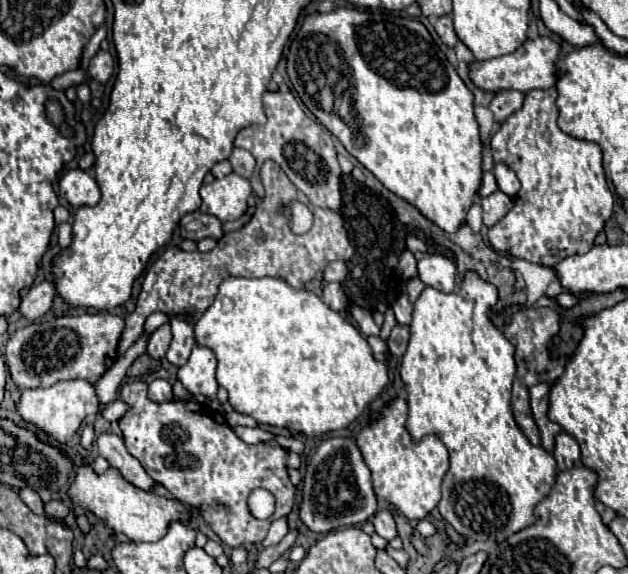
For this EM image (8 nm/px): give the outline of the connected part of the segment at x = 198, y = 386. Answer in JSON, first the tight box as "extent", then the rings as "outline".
{"extent":[177,346,217,404],"outline":[[[195,346],[189,356],[189,362],[179,368],[177,378],[191,394],[207,396],[209,404],[217,392],[215,372],[217,372],[217,358],[213,350],[207,346]]]}

